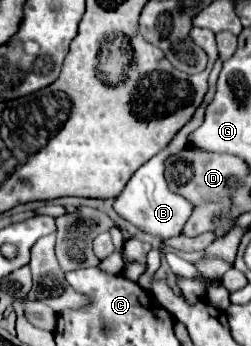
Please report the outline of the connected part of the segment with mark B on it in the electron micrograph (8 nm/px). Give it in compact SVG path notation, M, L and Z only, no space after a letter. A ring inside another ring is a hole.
M214 65L209 78L209 88L204 97L204 101L197 108L192 119L175 135L172 141L164 150L156 154L154 158L150 158L144 166L140 166L132 178L128 180L128 184L124 186L124 190L116 196L114 200L114 210L118 212L120 218L128 220L130 224L134 224L136 228L140 228L142 232L160 238L160 242L166 242L168 238L174 238L180 234L182 226L186 224L186 220L192 216L194 212L194 204L188 202L184 196L172 192L164 180L164 160L170 154L176 154L180 148L184 148L187 143L188 135L201 126L204 120L205 108L212 101L215 93L215 85L222 69L222 65Z

